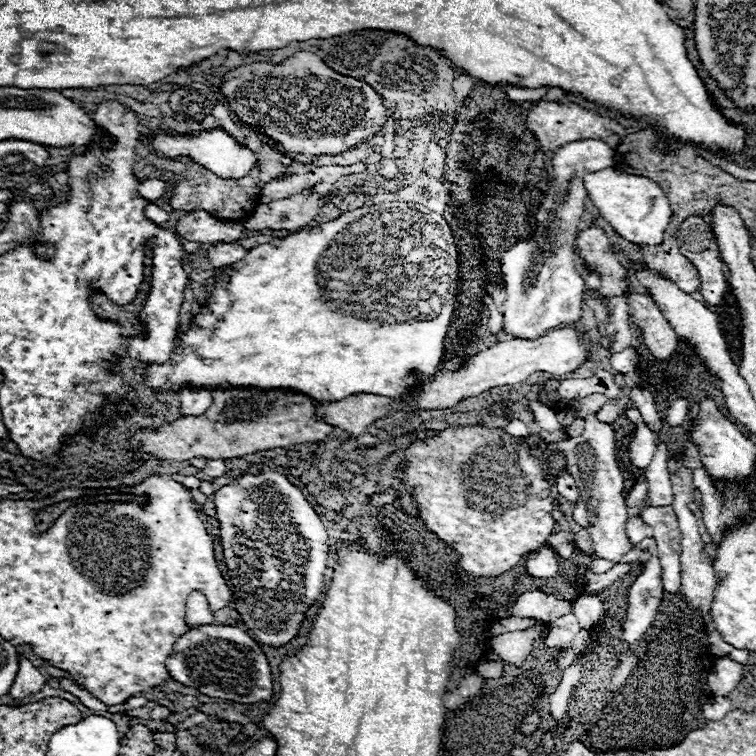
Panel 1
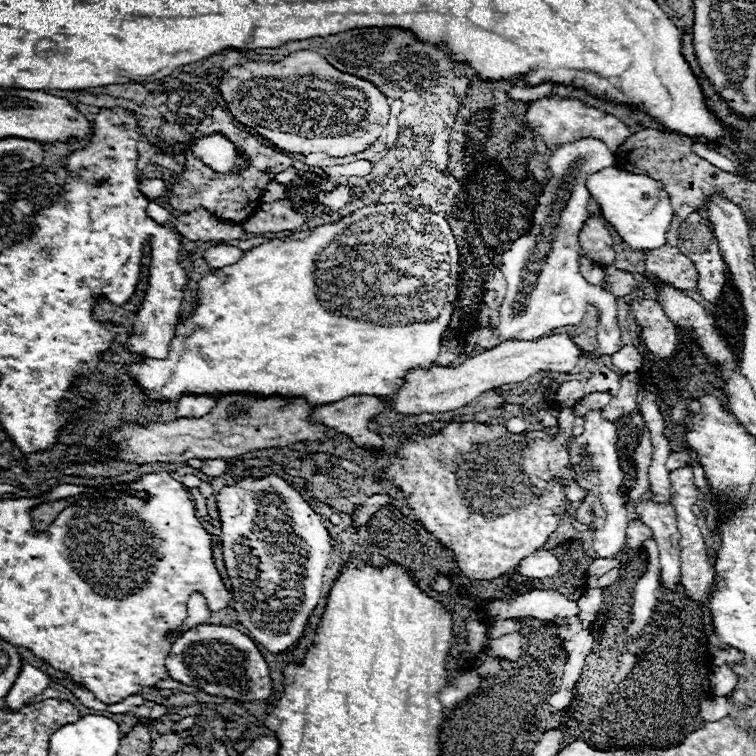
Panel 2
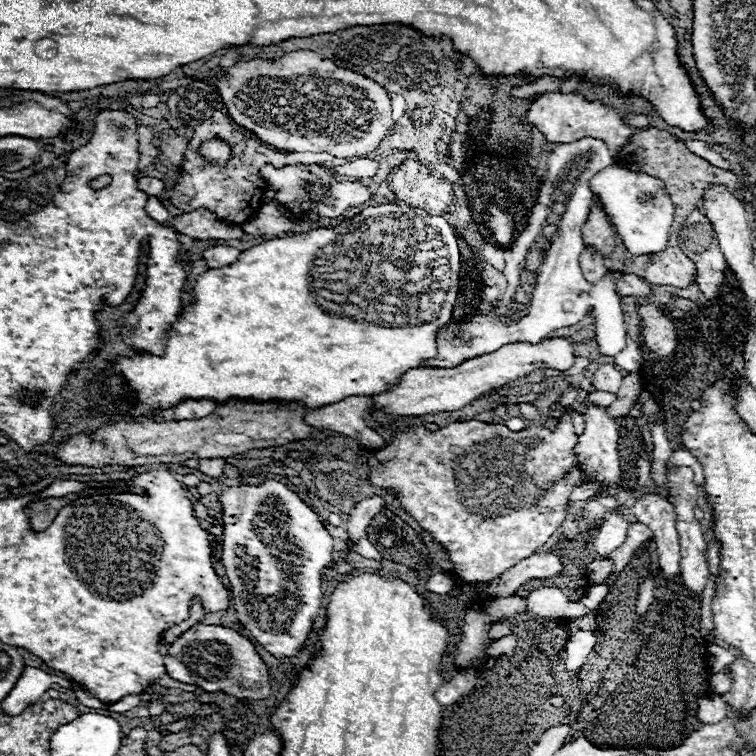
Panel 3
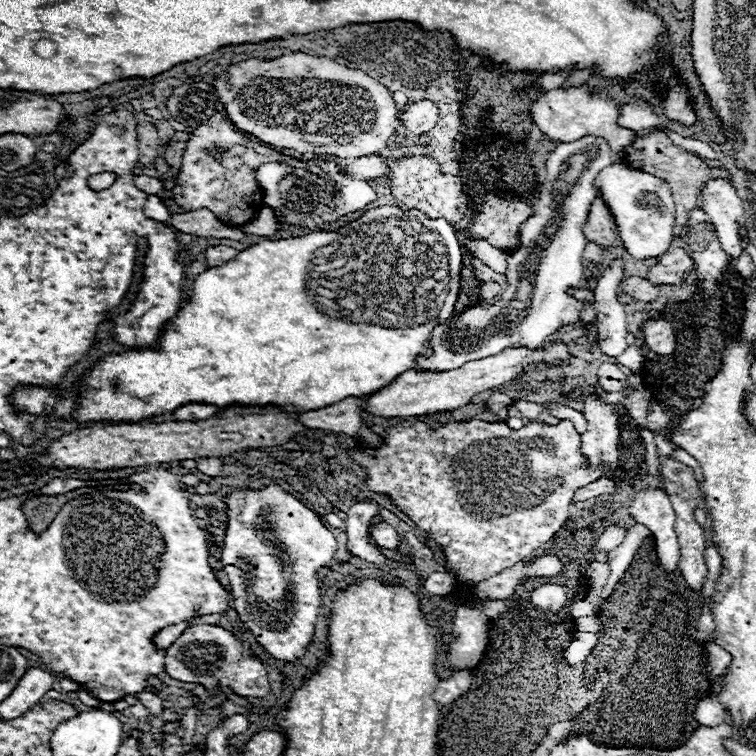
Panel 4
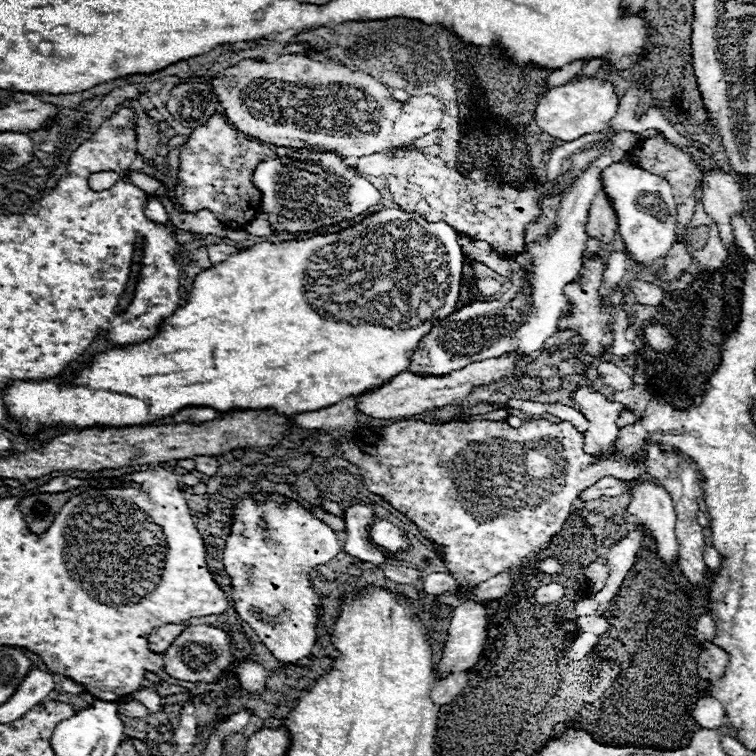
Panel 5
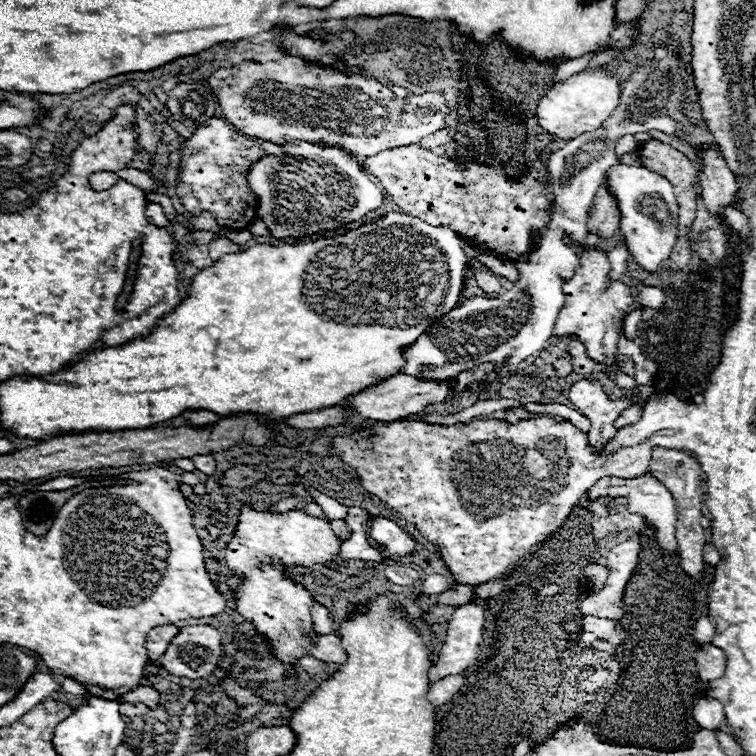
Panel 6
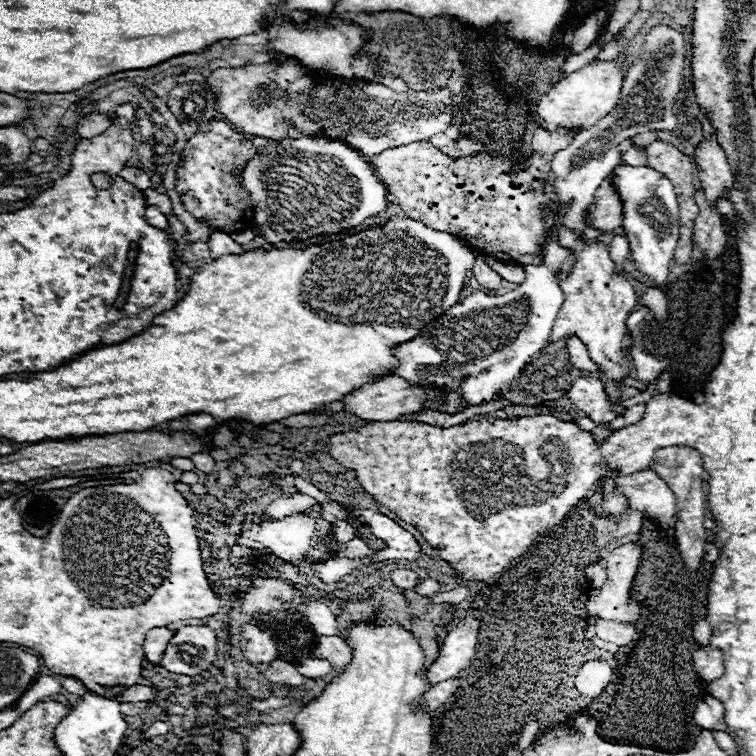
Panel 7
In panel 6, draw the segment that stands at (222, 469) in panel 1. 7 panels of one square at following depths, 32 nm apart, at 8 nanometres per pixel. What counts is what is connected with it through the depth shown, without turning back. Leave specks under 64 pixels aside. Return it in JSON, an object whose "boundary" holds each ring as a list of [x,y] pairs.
{"boundary":[[[196,454],[192,458],[192,462],[196,464],[196,470],[200,470],[200,472],[204,472],[208,476],[214,474],[214,470],[216,470],[216,460],[210,454]]]}

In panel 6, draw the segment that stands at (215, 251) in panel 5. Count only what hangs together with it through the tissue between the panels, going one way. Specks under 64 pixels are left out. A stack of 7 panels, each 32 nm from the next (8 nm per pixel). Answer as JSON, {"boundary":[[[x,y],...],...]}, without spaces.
{"boundary":[[[224,235],[217,236],[210,244],[208,244],[209,256],[216,262],[225,254],[240,254],[242,248],[238,244],[233,243]]]}

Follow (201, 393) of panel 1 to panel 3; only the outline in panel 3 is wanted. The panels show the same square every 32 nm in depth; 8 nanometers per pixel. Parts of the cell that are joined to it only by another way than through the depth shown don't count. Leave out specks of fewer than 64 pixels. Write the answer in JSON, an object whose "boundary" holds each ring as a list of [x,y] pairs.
{"boundary":[[[186,400],[174,408],[176,420],[198,420],[206,418],[216,410],[214,402],[204,402],[204,400]]]}

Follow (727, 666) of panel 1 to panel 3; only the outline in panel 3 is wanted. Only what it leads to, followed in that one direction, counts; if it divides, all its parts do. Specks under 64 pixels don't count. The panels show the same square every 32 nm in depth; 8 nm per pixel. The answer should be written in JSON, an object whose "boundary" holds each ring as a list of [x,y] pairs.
{"boundary":[[[728,670],[710,676],[710,684],[712,684],[714,694],[724,694],[724,692],[728,692],[728,690],[730,690],[730,674],[728,674]]]}

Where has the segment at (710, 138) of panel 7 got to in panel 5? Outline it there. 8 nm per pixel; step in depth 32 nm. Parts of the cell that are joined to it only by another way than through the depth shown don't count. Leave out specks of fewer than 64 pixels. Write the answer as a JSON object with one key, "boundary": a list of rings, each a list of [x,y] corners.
{"boundary":[[[720,166],[708,168],[702,178],[700,198],[706,208],[706,214],[710,214],[710,218],[714,218],[714,222],[718,224],[724,246],[728,250],[736,250],[730,214],[742,212],[742,196],[732,174]]]}

